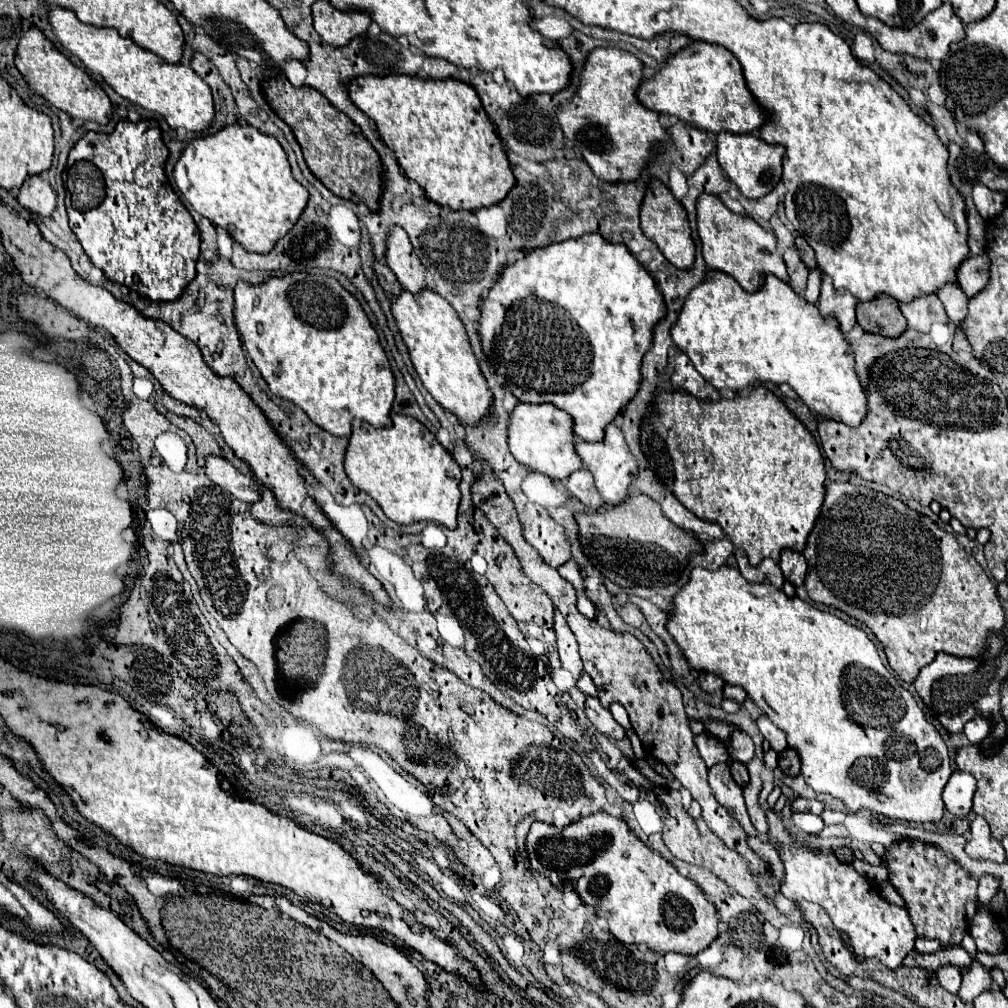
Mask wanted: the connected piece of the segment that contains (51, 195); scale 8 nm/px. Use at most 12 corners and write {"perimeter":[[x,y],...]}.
{"perimeter":[[30,176],[18,192],[22,208],[50,216],[56,192],[40,176]]}

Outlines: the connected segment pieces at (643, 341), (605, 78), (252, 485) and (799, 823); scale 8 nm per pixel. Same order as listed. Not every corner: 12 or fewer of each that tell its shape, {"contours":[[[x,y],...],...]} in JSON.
{"contours":[[[600,234],[528,250],[486,360],[578,440],[640,384],[662,294]],[[594,48],[570,102],[566,140],[606,182],[636,180],[658,112],[636,100],[642,62]],[[206,456],[208,480],[238,500],[256,502],[256,482],[222,456]],[[792,814],[798,830],[807,834],[822,832],[820,815]]]}

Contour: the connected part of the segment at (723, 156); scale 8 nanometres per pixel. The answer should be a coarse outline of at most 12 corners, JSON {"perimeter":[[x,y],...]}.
{"perimeter":[[720,132],[722,172],[744,198],[772,192],[784,146]]}

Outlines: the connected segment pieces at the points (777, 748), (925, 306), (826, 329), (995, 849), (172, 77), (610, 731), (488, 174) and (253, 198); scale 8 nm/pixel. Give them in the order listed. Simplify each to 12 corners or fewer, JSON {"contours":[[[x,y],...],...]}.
{"contours":[[[766,718],[756,720],[776,754],[788,748],[784,732]],[[936,294],[918,296],[900,312],[908,328],[928,332],[948,320]],[[706,270],[670,330],[716,390],[788,384],[860,426],[836,320],[768,274]],[[982,816],[970,822],[970,858],[1004,862],[1002,844]],[[48,6],[58,42],[170,128],[202,132],[208,84],[190,66]],[[588,696],[584,704],[594,728],[616,740],[626,730],[612,718],[598,698]],[[358,76],[348,94],[430,202],[516,182],[472,86]],[[250,124],[190,140],[174,166],[198,214],[272,250],[308,190]]]}

